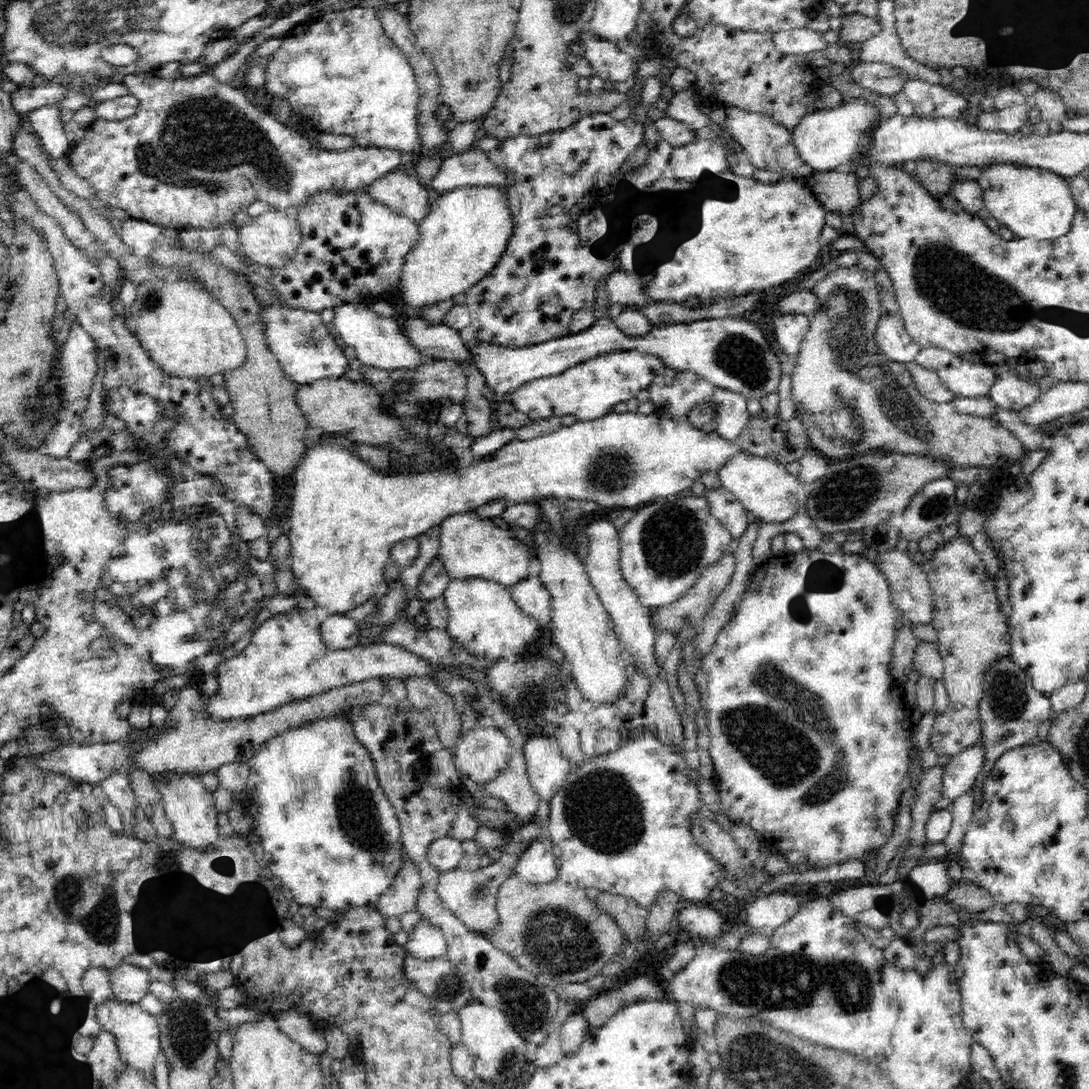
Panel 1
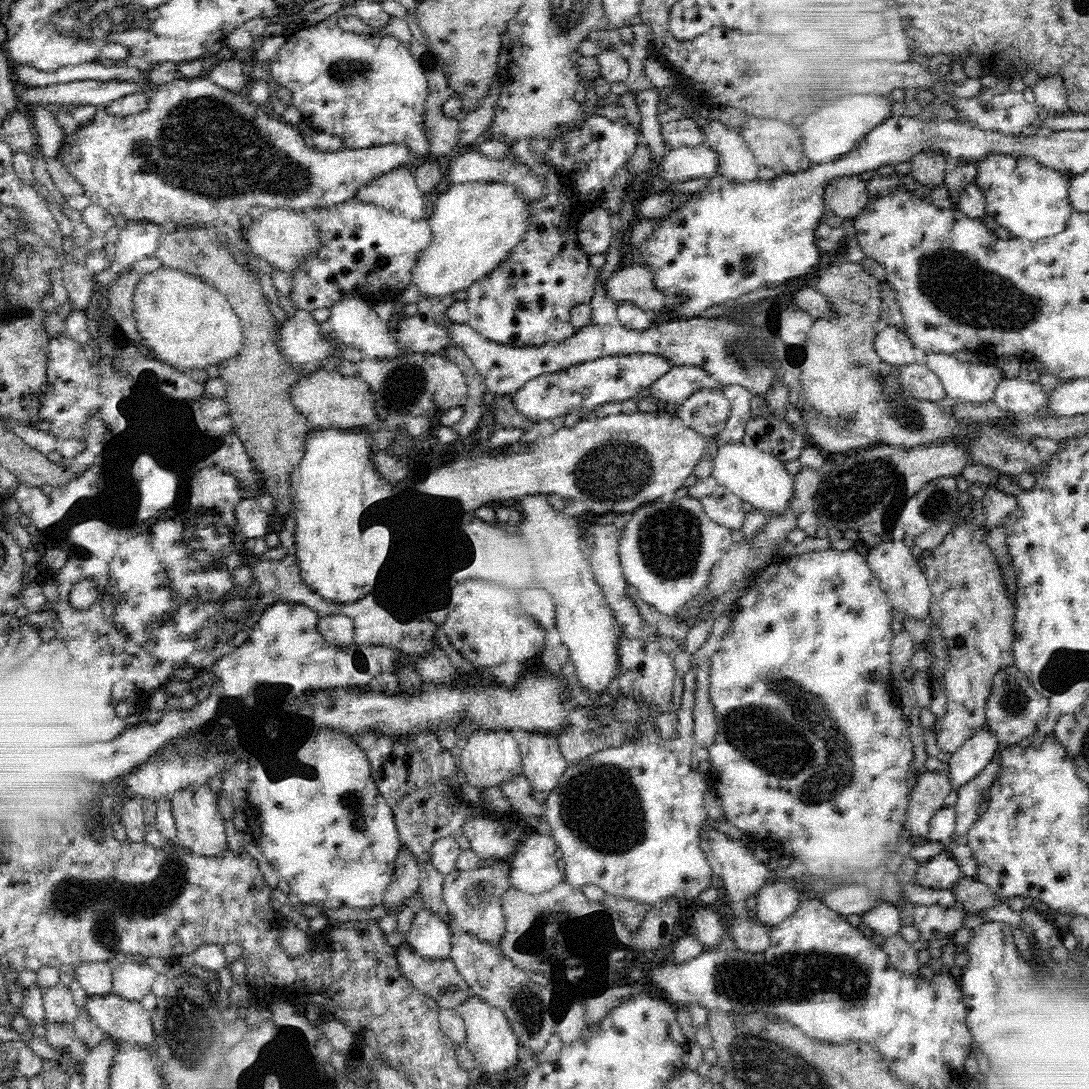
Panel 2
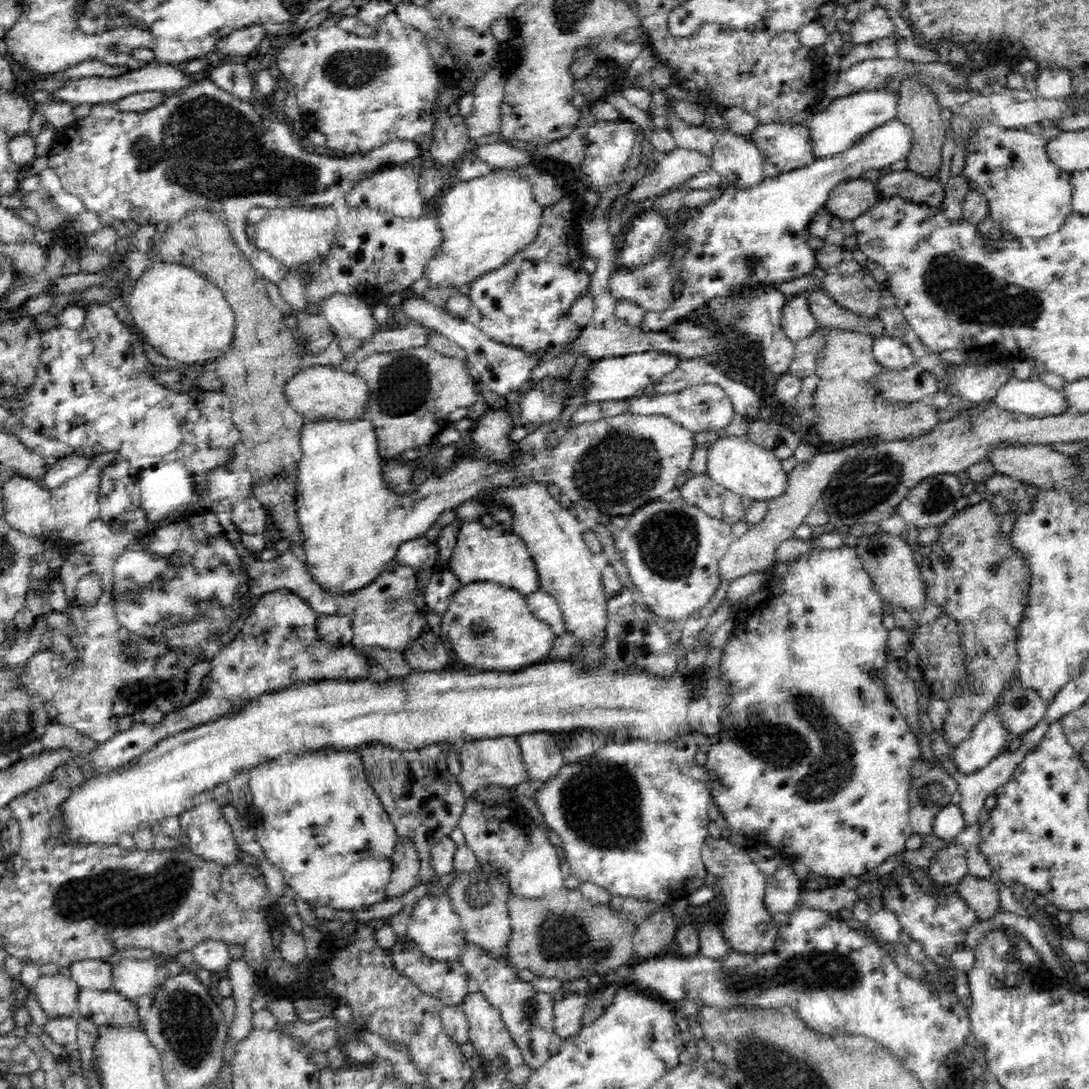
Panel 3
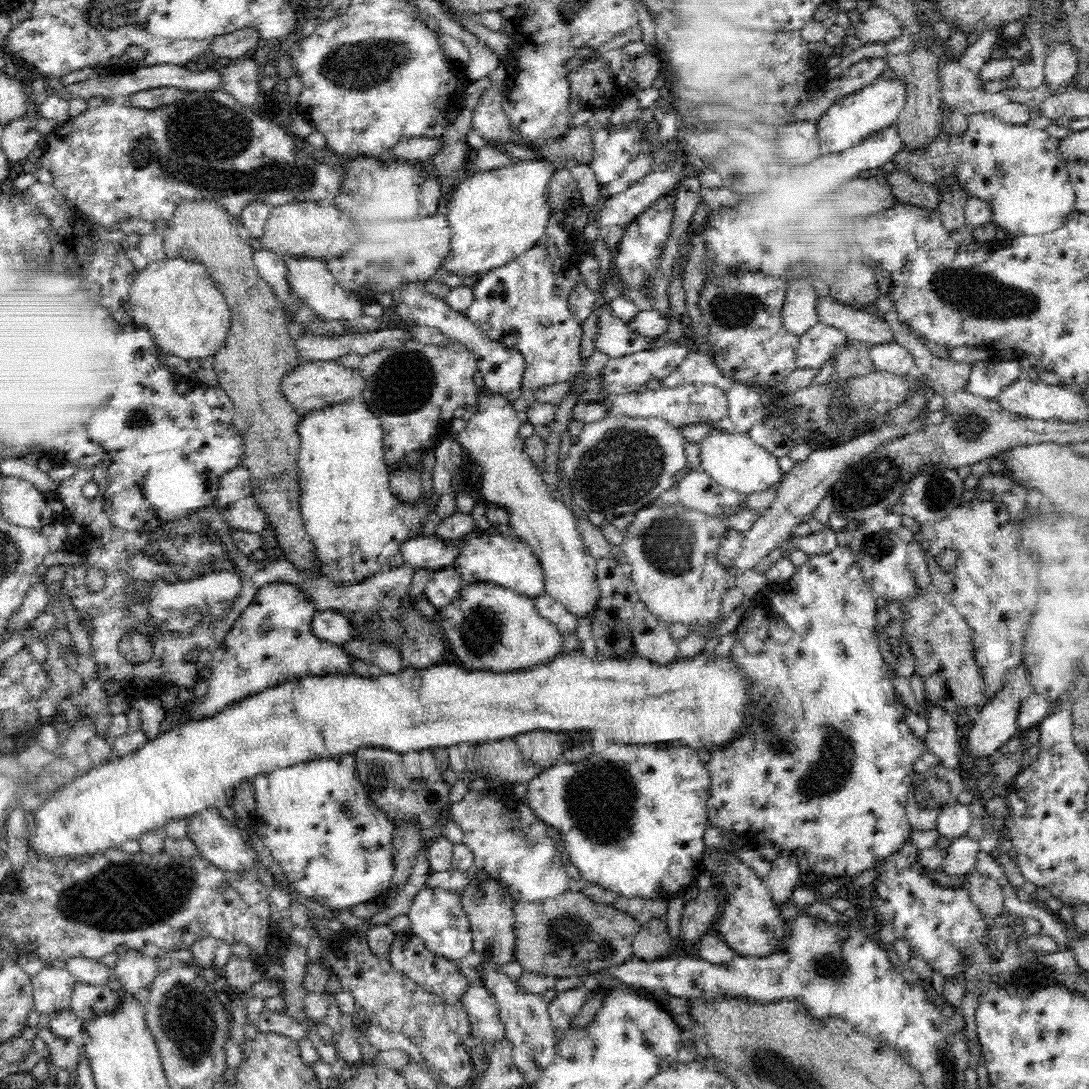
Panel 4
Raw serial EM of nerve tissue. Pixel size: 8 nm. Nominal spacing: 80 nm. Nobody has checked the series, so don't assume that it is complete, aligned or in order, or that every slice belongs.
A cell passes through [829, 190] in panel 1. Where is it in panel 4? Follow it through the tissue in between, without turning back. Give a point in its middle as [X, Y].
[858, 198]

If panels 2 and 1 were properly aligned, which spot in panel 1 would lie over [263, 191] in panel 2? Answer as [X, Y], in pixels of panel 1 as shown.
[263, 191]

